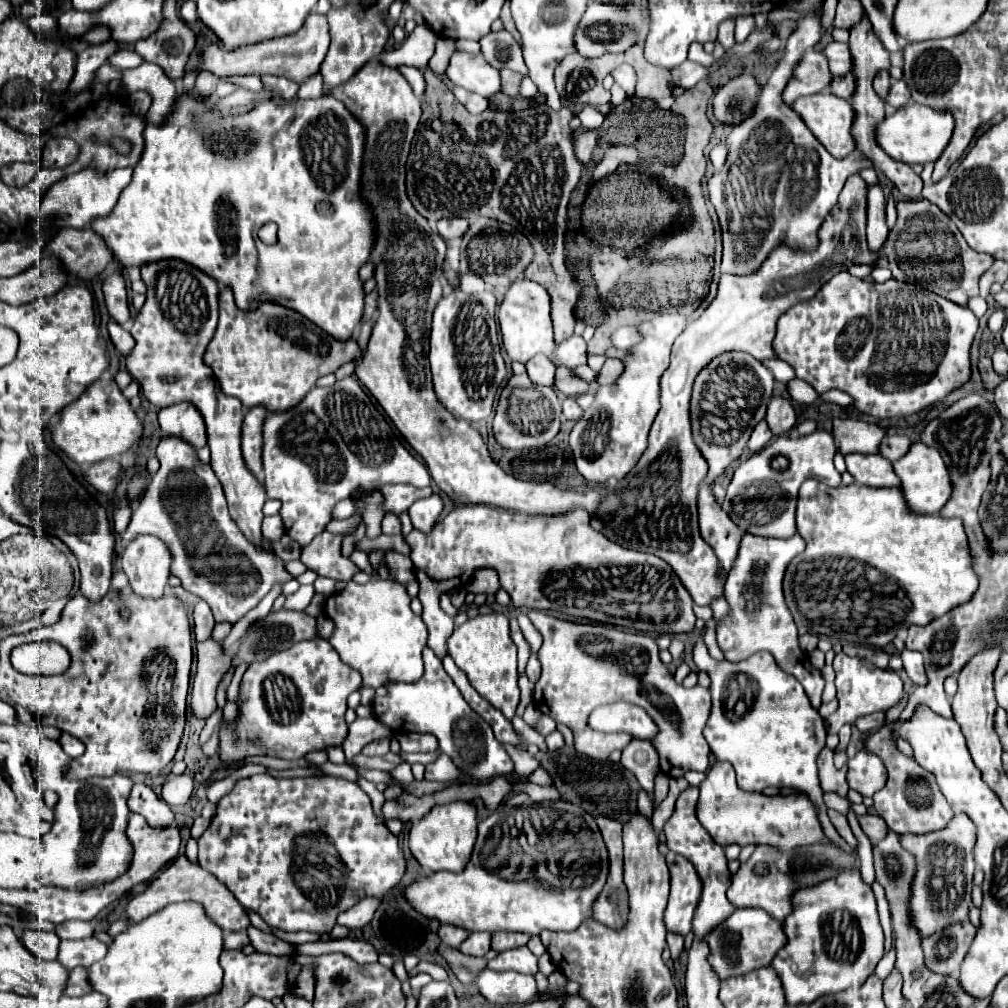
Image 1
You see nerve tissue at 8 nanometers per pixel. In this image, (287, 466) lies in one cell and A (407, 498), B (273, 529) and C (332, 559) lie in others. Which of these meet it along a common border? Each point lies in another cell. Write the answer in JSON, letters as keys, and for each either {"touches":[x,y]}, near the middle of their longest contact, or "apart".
{"A":{"touches":[405,484]},"B":{"touches":[283,523]},"C":{"touches":[312,539]}}

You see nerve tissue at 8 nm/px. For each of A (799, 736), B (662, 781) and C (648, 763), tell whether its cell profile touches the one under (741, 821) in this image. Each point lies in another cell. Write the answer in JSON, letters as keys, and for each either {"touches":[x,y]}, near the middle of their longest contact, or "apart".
{"A":{"touches":[735,777]},"B":"apart","C":"apart"}

